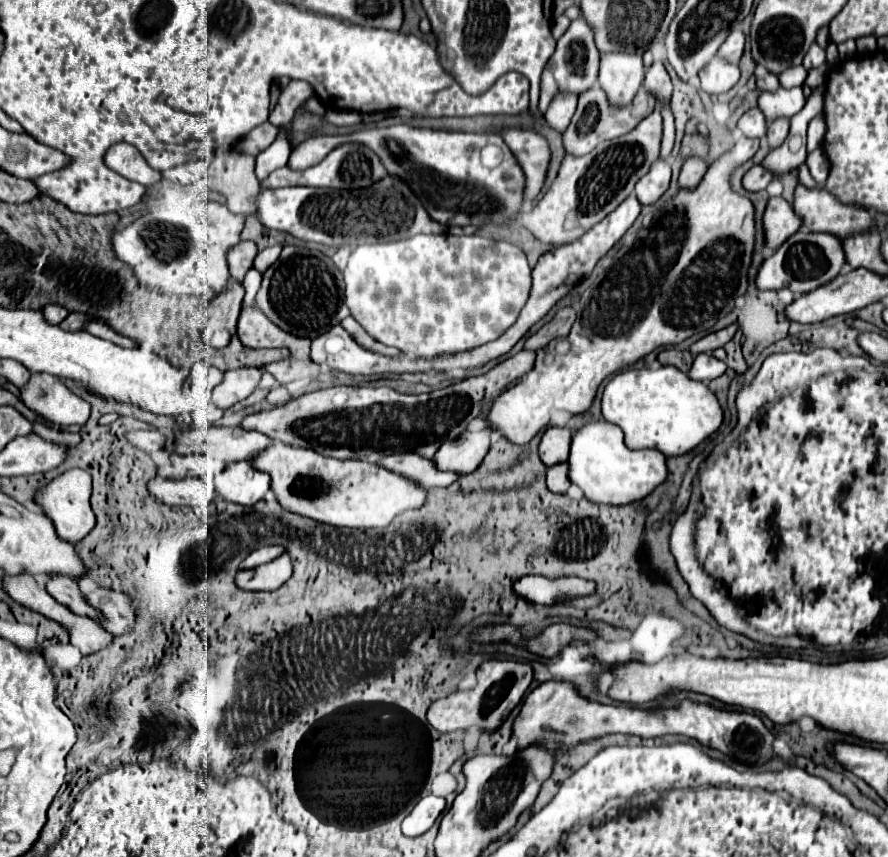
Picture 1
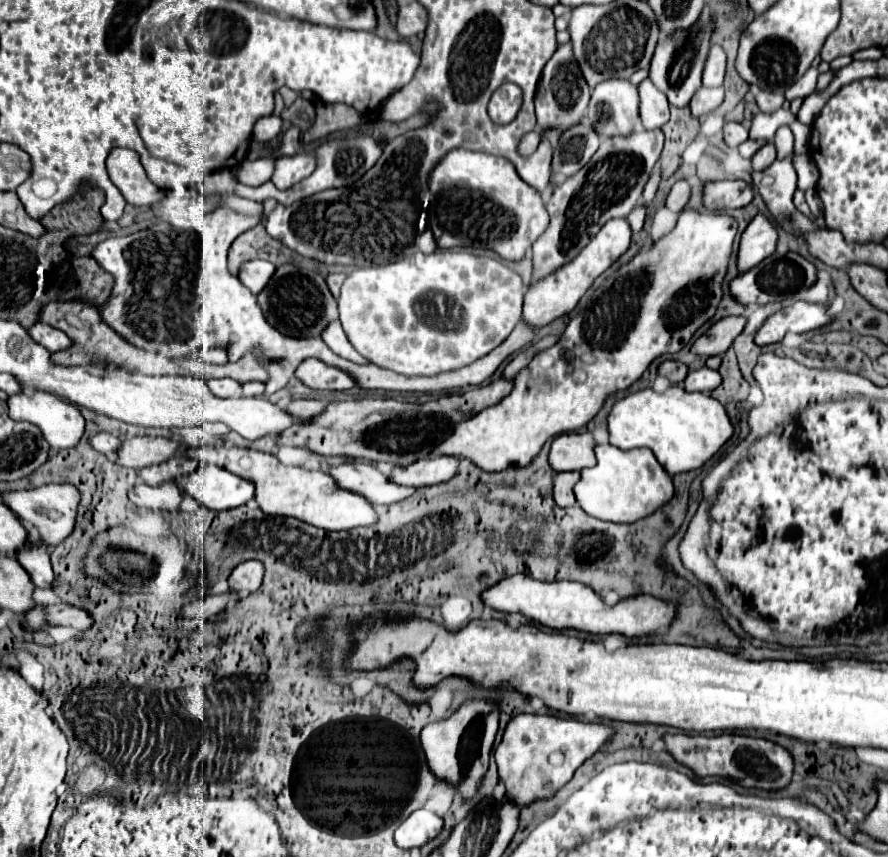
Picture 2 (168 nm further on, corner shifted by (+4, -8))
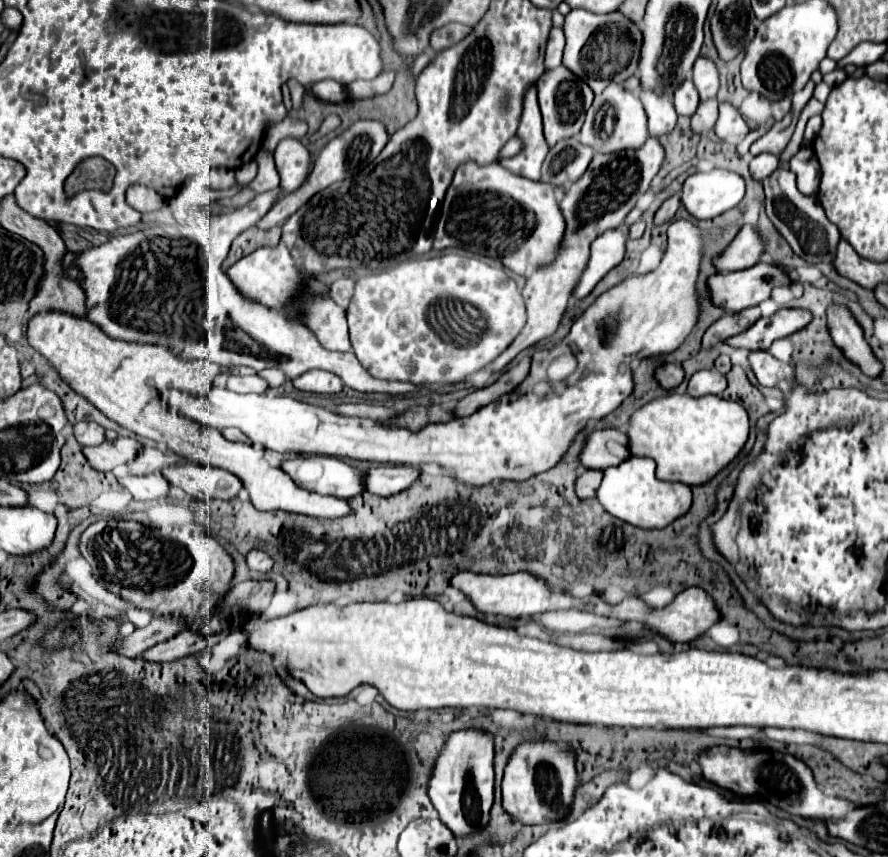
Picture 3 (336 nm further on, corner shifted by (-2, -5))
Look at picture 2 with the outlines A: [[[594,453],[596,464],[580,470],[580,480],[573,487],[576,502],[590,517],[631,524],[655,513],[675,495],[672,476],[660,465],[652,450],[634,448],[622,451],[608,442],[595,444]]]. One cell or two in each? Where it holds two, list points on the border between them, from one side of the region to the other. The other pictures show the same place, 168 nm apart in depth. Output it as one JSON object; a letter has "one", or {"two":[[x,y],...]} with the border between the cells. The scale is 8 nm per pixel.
{"A":"one"}

